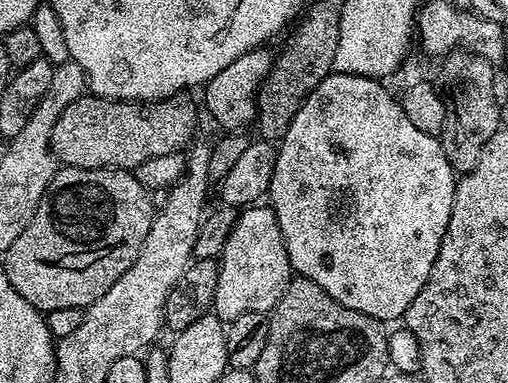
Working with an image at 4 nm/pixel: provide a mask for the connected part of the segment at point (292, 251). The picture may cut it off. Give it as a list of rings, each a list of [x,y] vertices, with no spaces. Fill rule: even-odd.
[[[329,73],[311,91],[311,95],[299,107],[295,119],[291,119],[291,127],[277,145],[275,159],[275,175],[271,175],[268,204],[271,206],[275,219],[279,223],[279,231],[283,235],[283,243],[287,247],[287,259],[290,270],[297,277],[306,277],[311,283],[319,283],[331,299],[343,303],[351,311],[359,311],[363,315],[373,317],[376,321],[390,323],[404,318],[407,307],[423,291],[423,283],[427,283],[427,275],[431,275],[431,267],[435,267],[435,259],[439,255],[439,243],[443,243],[443,235],[447,231],[447,223],[451,219],[451,207],[458,178],[455,176],[451,163],[447,163],[447,155],[443,155],[443,147],[438,138],[427,135],[427,131],[419,131],[415,123],[411,123],[404,114],[400,100],[392,97],[384,89],[382,82],[376,77],[363,75],[347,75],[346,73]]]

